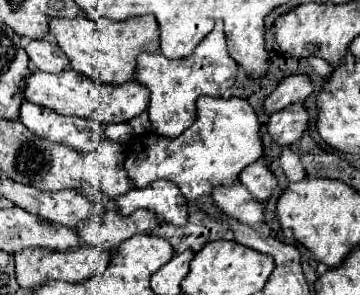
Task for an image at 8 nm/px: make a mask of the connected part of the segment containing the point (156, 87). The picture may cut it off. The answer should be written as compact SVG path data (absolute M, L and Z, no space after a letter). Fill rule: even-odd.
M212 30L206 38L200 40L200 46L196 46L190 56L180 60L170 60L164 54L142 52L136 58L134 80L150 90L148 116L154 132L160 132L168 138L176 138L178 134L182 134L196 120L196 98L202 94L222 96L224 90L233 86L237 70L238 64L226 50L222 30Z

